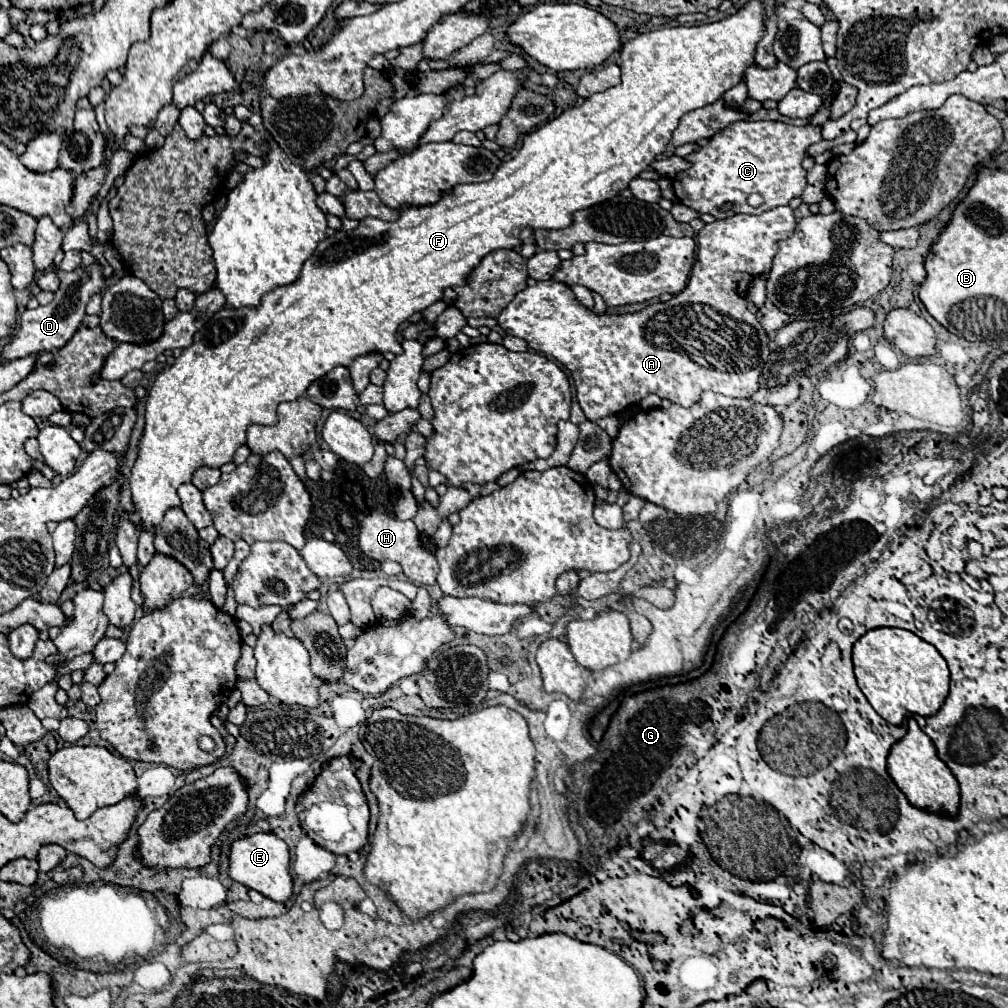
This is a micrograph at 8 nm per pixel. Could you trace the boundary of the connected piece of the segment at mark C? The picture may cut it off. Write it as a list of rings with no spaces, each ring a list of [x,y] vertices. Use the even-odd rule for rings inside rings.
[[[734,122],[698,152],[690,154],[688,160],[692,168],[678,172],[672,178],[676,198],[702,214],[710,212],[718,220],[730,214],[762,214],[776,206],[786,206],[792,198],[802,196],[806,186],[806,170],[802,168],[802,158],[810,144],[820,142],[820,126],[792,126],[784,122]],[[748,194],[760,194],[764,202],[754,208],[746,202]],[[724,204],[732,204],[732,210],[722,210]]]

